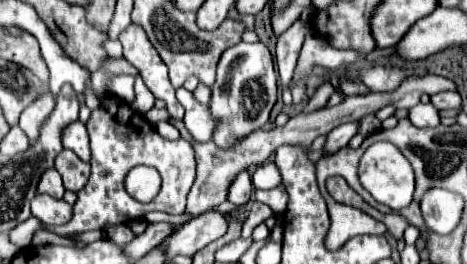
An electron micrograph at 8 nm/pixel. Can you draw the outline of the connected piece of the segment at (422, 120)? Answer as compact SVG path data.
M418 104L418 120L410 120L418 128L434 128L440 124L440 114L432 104Z

